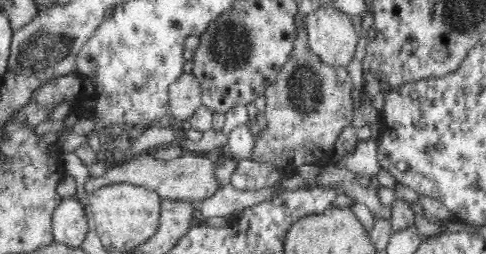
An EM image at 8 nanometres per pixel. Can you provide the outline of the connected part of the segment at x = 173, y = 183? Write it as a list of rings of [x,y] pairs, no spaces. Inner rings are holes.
[[[185,153],[171,160],[155,159],[149,154],[141,154],[132,156],[130,159],[127,158],[127,161],[108,168],[107,172],[101,176],[87,179],[84,188],[87,193],[90,193],[105,185],[129,183],[154,190],[161,199],[200,202],[213,196],[221,186],[219,180],[215,177],[217,167],[216,162],[207,157],[199,157],[198,154]]]

